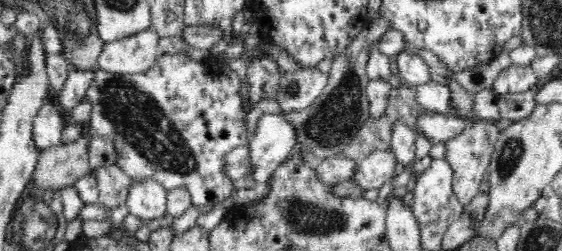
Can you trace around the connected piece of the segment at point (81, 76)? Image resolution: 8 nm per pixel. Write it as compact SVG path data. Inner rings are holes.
M69 66L69 73L66 77L66 82L64 86L60 88L58 93L58 106L61 114L61 119L63 122L63 128L66 126L74 124L72 120L72 110L78 106L85 98L85 92L92 82L93 70L82 71L75 70Z

